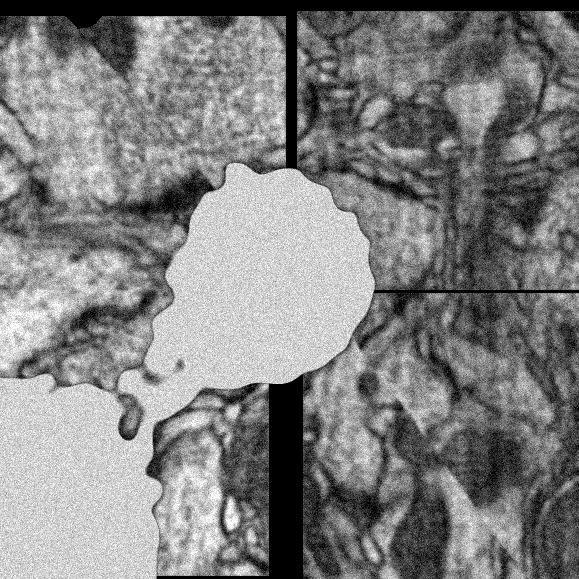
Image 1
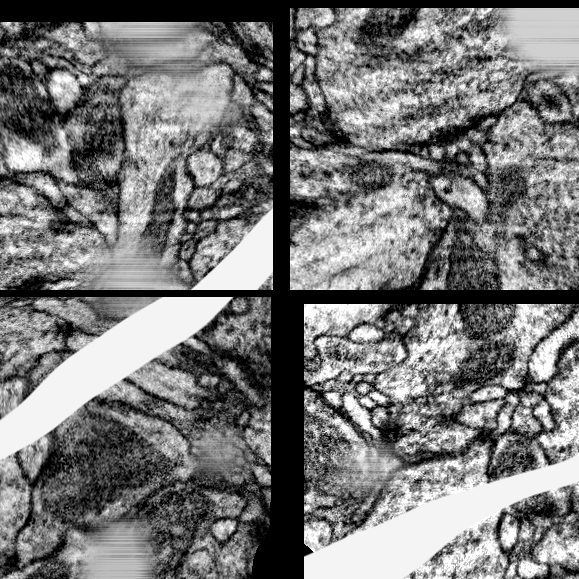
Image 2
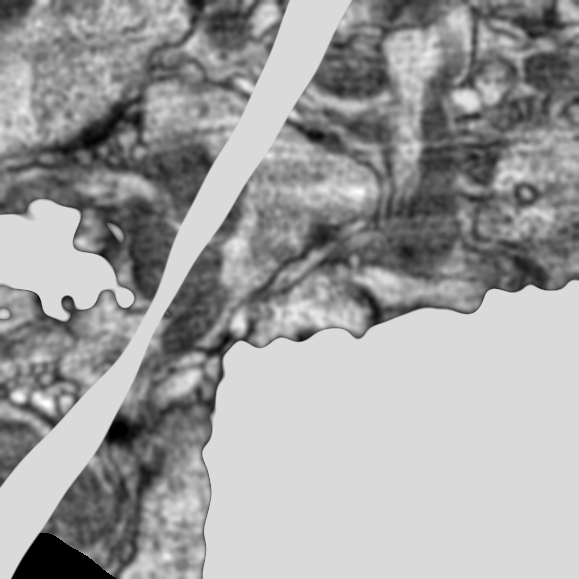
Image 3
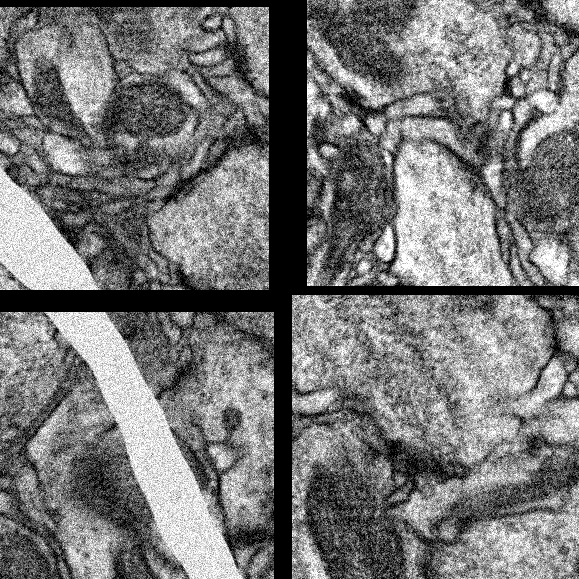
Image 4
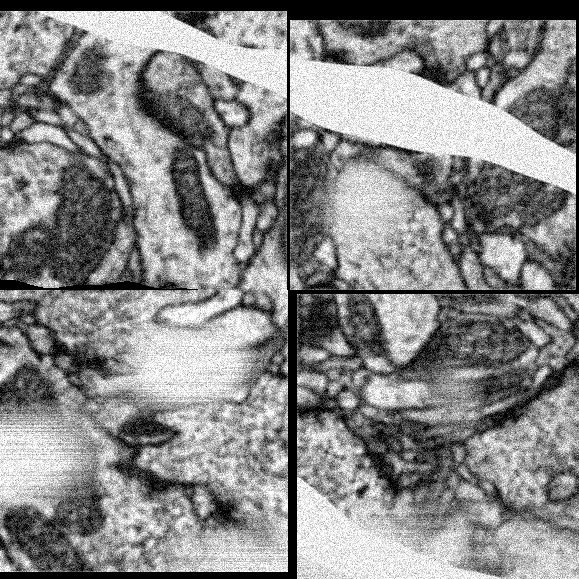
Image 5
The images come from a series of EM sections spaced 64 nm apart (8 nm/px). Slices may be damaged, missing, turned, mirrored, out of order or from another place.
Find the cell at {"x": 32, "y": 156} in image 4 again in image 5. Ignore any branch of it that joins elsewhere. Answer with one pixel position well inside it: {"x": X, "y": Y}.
{"x": 348, "y": 401}

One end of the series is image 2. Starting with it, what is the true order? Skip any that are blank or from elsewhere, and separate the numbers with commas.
2, 3, 1, 4, 5

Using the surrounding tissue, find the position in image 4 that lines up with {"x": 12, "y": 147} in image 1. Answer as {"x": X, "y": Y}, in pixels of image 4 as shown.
{"x": 553, "y": 397}

